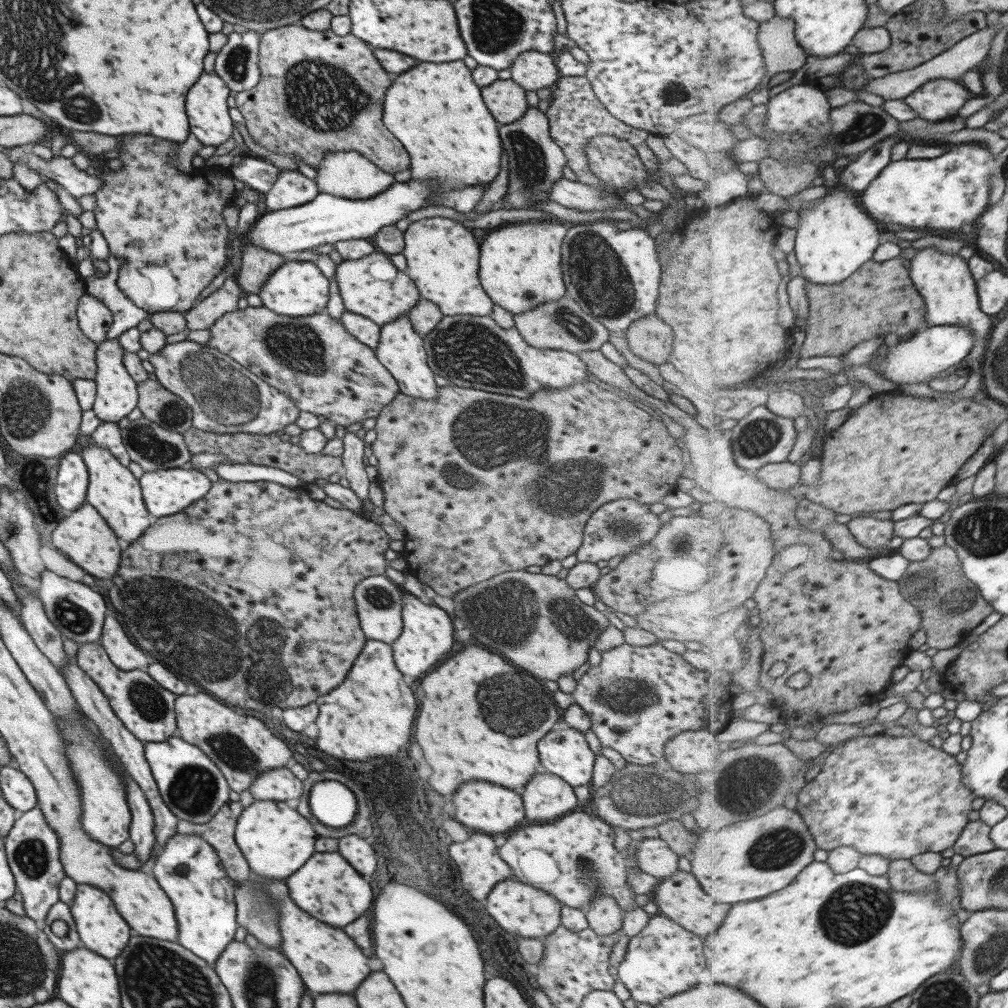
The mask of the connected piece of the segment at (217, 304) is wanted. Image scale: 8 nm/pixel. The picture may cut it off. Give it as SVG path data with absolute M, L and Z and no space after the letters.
M227 277L219 288L203 298L189 311L185 311L184 321L189 330L205 330L223 314L237 310L237 299L243 290L233 277Z

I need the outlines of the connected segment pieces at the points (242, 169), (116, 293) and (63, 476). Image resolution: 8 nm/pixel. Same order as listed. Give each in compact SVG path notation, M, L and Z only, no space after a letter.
M242 156L239 164L229 166L228 171L231 178L241 181L245 187L261 196L271 188L279 174L279 170L270 162L253 156Z
M109 255L105 261L108 264L108 272L101 278L97 278L94 274L85 278L84 290L111 311L113 322L107 329L106 339L116 339L122 332L136 327L139 322L148 318L149 314L125 298L116 287L118 260Z
M69 452L59 460L54 482L56 501L65 510L79 508L86 495L88 472L79 454Z

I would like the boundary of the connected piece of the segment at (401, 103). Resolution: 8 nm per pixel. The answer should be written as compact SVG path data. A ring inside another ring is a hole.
M461 60L457 62L443 62L443 64L433 64L433 62L419 62L415 64L411 70L399 74L393 84L385 90L385 98L383 98L383 112L382 112L382 123L385 125L385 128L397 139L403 148L407 150L409 158L411 158L411 179L417 180L427 180L427 178L433 178L433 180L439 180L443 184L437 184L445 190L447 186L451 186L451 190L455 190L453 186L475 186L487 185L485 182L492 182L493 178L497 176L499 172L500 165L500 156L502 153L502 142L500 141L500 136L498 135L499 124L495 119L492 118L491 114L488 112L487 108L483 106L483 100L479 96L479 88L473 84L471 80L471 72L465 68L465 64Z

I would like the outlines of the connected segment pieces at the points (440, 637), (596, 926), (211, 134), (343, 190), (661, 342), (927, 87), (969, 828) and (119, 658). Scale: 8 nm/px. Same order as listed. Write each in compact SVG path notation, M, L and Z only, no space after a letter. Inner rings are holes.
M401 589L401 618L402 629L400 635L390 644L392 657L397 670L411 678L421 678L433 666L437 666L453 644L454 626L451 616L435 604L426 605L417 597Z
M597 893L584 910L588 927L599 936L607 936L620 930L622 910L609 896Z
M203 72L195 86L189 88L189 100L185 100L185 112L189 118L189 132L195 135L197 141L202 146L215 146L217 147L227 138L231 136L233 130L233 121L229 119L227 97L229 96L229 89L225 82L212 72Z
M355 151L325 153L321 160L315 170L314 180L319 193L349 200L363 200L383 192L395 182L393 176L382 172L372 162Z
M655 314L642 316L623 332L628 349L654 366L669 362L671 330Z
M931 80L904 102L919 114L919 118L940 123L957 115L963 104L973 97L973 92L956 80Z
M980 819L971 821L963 830L959 842L955 844L954 852L963 857L970 857L997 849L990 837L991 829L992 826Z
M110 612L104 618L99 643L108 660L119 670L145 670L147 667L148 661L145 654L133 646Z

